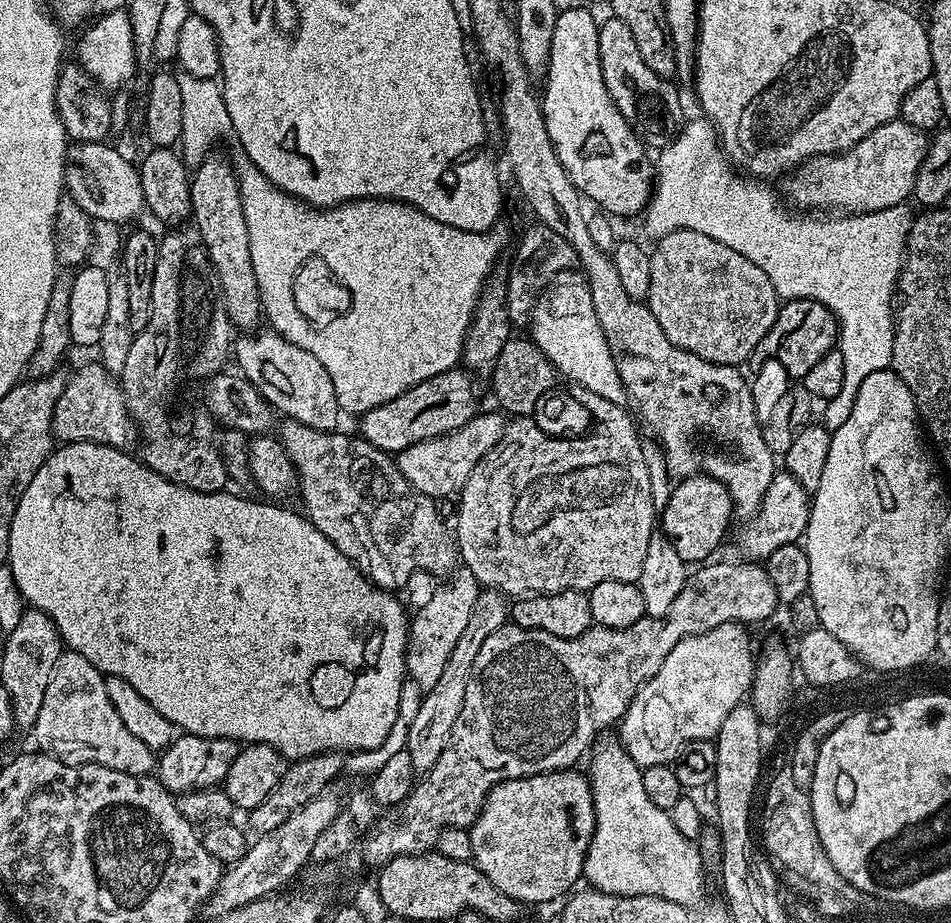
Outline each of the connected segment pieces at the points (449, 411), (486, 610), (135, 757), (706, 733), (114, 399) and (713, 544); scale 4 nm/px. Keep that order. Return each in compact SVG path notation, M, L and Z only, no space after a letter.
M459 367L451 368L449 372L443 372L434 378L426 378L426 382L418 382L418 386L408 388L398 394L398 398L382 402L382 406L374 406L374 410L363 413L359 417L359 435L375 448L395 454L418 442L426 442L435 436L458 430L466 426L466 422L470 422L478 412L471 379L473 377Z
M484 588L480 591L475 599L466 630L455 643L454 650L451 651L446 667L443 668L443 673L439 676L434 688L423 693L418 706L418 714L415 715L414 722L411 722L409 726L406 751L410 754L410 762L413 763L413 770L417 774L429 772L434 762L442 758L442 750L446 750L454 726L458 722L458 714L462 712L462 702L466 698L466 682L470 682L470 670L474 666L474 658L478 658L478 650L482 650L482 642L486 642L486 638L490 638L494 630L509 623L509 620L509 597L495 588Z
M64 650L51 671L34 725L36 740L41 744L37 745L50 749L51 755L67 764L101 764L110 770L122 770L122 774L149 775L158 763L157 753L126 730L118 710L106 698L104 678L105 673L99 672L85 656Z
M738 623L714 626L714 630L682 638L682 642L678 642L678 646L674 646L674 650L666 654L666 662L662 662L658 674L654 674L654 678L650 678L637 690L618 724L619 743L637 768L643 770L659 764L672 764L679 751L690 743L688 736L709 741L715 737L722 722L726 722L730 710L741 704L752 687L754 644L752 648L748 632L745 625Z
M99 362L84 364L73 376L67 377L62 394L54 406L52 435L57 441L73 444L92 440L110 448L127 449L134 440L134 425L128 417L124 393L119 383Z
M703 474L685 476L673 487L670 502L666 502L662 509L662 530L667 534L674 550L678 550L678 558L686 562L704 562L723 542L732 516L734 517L734 505L725 484Z

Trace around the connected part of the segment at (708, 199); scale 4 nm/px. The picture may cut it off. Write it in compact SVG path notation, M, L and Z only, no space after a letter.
M689 119L680 135L671 144L659 149L654 191L646 217L654 227L664 232L672 232L675 228L693 228L698 230L698 234L714 238L714 242L730 246L730 250L738 250L742 258L750 258L750 262L754 262L754 266L770 278L781 301L817 300L834 313L838 321L838 351L842 354L842 366L846 366L846 378L842 382L842 390L838 390L838 394L823 405L822 424L829 430L835 430L852 416L854 398L860 393L862 382L866 382L870 374L888 368L892 363L896 337L894 293L898 288L914 212L908 209L907 203L902 203L877 212L836 214L833 220L815 220L812 214L788 216L787 210L776 201L775 194L764 185L767 183L741 174L733 167L712 121L699 119Z

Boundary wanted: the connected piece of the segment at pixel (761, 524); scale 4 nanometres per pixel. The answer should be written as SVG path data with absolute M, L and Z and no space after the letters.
M777 470L774 478L770 478L770 486L766 486L760 507L749 520L752 521L742 525L736 536L736 544L744 555L741 557L748 562L767 561L774 550L797 543L810 527L810 493L787 470Z

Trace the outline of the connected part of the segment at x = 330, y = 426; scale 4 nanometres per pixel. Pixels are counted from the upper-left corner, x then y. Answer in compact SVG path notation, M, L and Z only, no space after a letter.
M264 331L245 335L248 336L245 340L235 341L234 360L240 363L239 371L264 395L265 400L281 417L297 420L306 426L314 426L314 430L337 431L339 424L336 423L342 419L342 413L338 406L338 398L334 394L334 382L330 382L330 374L326 374L326 366L322 366L322 362L318 362L318 358L314 358L310 350L302 350L302 346L294 346L294 342L282 338L277 332Z

